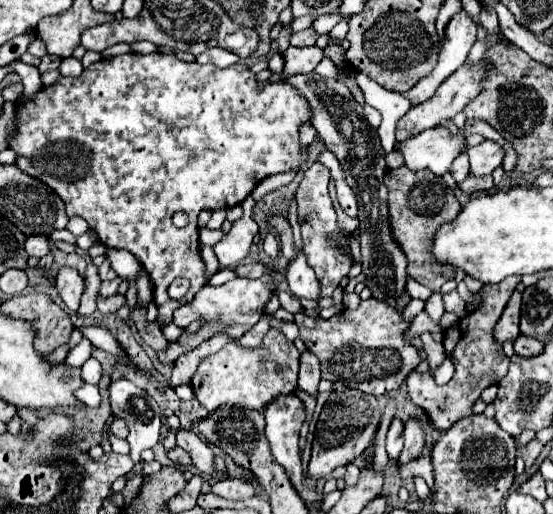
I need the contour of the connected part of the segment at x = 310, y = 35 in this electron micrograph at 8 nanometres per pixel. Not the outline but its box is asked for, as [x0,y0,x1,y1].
[291,28,319,46]

